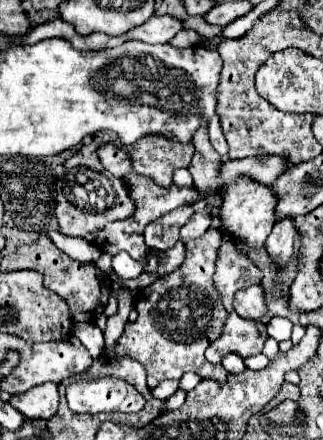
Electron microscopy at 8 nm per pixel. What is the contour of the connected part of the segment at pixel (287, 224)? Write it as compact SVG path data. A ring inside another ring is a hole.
M287 218L283 222L277 222L273 232L269 234L269 238L265 242L265 250L267 250L271 262L277 268L285 268L289 264L289 260L295 256L293 242L295 242L295 224L293 224L293 220Z

